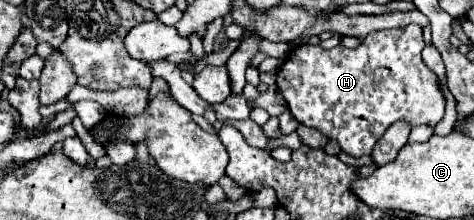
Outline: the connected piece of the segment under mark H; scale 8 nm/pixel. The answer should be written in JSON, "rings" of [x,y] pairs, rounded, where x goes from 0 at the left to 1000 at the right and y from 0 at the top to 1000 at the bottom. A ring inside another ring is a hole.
{"rings":[[[882,109],[827,136],[789,136],[747,227],[726,209],[684,227],[675,200],[637,200],[608,245],[582,327],[582,391],[629,564],[675,591],[692,636],[709,636],[713,664],[738,709],[772,709],[806,609],[840,545],[852,545],[865,573],[920,573],[932,545],[937,436],[924,400],[920,336],[890,273],[890,218],[895,182]]]}

